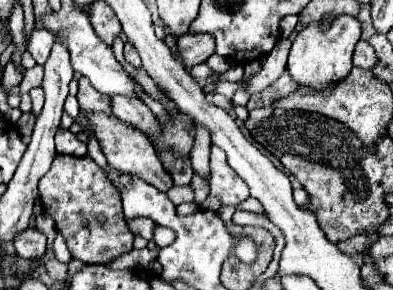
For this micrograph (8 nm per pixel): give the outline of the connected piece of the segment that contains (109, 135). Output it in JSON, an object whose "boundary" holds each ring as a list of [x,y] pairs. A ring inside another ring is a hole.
{"boundary":[[[92,114],[92,124],[96,126],[96,138],[98,138],[98,142],[102,146],[102,152],[104,152],[104,156],[106,156],[106,160],[112,168],[120,170],[122,174],[138,176],[140,180],[156,186],[162,192],[166,192],[172,186],[170,174],[164,172],[164,168],[162,168],[162,164],[156,156],[154,146],[150,144],[150,140],[144,134],[140,134],[138,130],[132,130],[124,122],[118,122],[118,118],[106,116],[106,114]]]}

